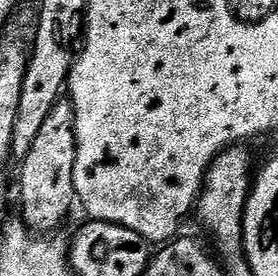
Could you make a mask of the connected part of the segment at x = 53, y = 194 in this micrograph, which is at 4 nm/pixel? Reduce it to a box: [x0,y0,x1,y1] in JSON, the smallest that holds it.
[19,98,77,234]

